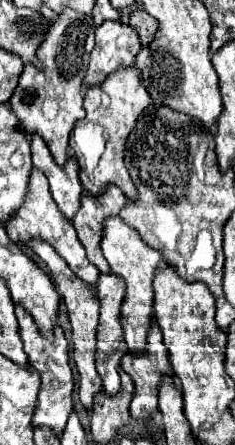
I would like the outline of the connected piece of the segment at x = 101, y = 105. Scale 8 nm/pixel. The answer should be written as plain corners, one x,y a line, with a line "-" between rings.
135,65
131,67
121,67
119,71
111,73
103,83
99,85
89,85
85,89
85,119
77,121
69,145
73,149
73,155
79,165
79,177
83,183
83,189
91,195
101,195
109,183
117,185
127,199
137,197
137,189
129,177
129,171
123,163
123,151
125,151
125,141
135,127
139,115
147,109
151,103
147,87
143,87
139,69

